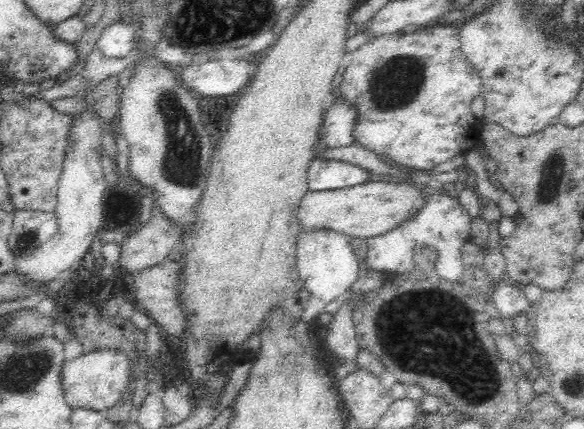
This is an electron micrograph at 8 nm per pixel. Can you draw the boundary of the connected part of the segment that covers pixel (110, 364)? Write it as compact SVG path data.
M100 349L96 352L83 353L79 358L66 360L60 372L60 381L67 404L72 409L88 408L108 412L123 398L129 385L131 387L129 373L135 364L137 364L136 359L128 358L123 351L115 349Z

